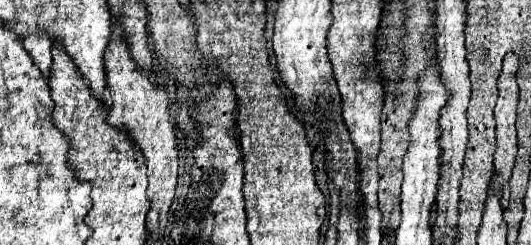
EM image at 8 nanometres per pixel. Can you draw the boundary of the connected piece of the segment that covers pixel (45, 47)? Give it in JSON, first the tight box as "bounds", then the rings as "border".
{"bounds":[24,34,52,82],"border":[[[30,34],[24,38],[24,48],[26,52],[32,56],[32,62],[38,64],[38,70],[42,72],[42,76],[48,82],[48,74],[50,74],[50,66],[52,66],[52,40],[46,34]]]}

